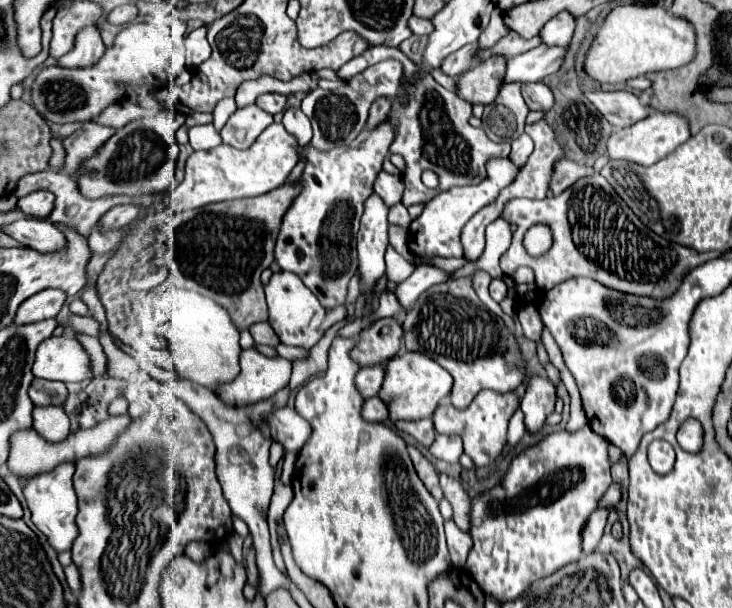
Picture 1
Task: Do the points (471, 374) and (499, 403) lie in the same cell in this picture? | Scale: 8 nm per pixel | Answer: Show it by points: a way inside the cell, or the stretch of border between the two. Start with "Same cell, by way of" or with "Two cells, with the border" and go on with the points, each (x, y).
Two cells, with the border (448, 400), (451, 401), (453, 407), (465, 410), (482, 390), (490, 389), (501, 393), (514, 391)

